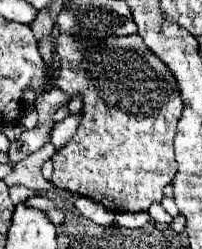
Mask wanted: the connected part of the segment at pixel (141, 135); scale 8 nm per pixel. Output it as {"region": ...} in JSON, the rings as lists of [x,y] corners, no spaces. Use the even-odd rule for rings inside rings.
{"region":[[[60,32],[56,38],[48,36],[44,42],[46,44],[38,44],[38,50],[50,70],[50,76],[56,82],[56,88],[60,88],[68,96],[80,94],[84,100],[76,134],[64,148],[60,148],[52,156],[52,184],[100,202],[112,212],[146,212],[152,202],[160,202],[164,198],[164,188],[172,184],[174,174],[178,172],[178,164],[174,158],[174,136],[176,124],[182,114],[182,98],[174,74],[170,74],[166,64],[148,50],[138,34],[106,38],[104,44],[80,44],[78,38],[74,38],[72,34]],[[54,56],[58,56],[60,60],[58,70],[54,70],[52,64]]]}

